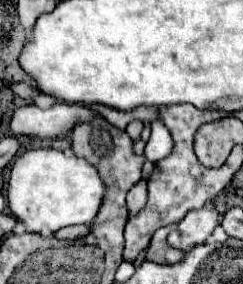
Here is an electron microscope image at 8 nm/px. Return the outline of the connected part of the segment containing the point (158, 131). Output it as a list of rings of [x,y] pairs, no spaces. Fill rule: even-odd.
[[[152,121],[152,135],[150,135],[150,141],[146,143],[146,149],[144,149],[144,157],[152,163],[160,161],[162,157],[166,157],[172,149],[172,135],[168,133],[166,125],[162,121]]]

